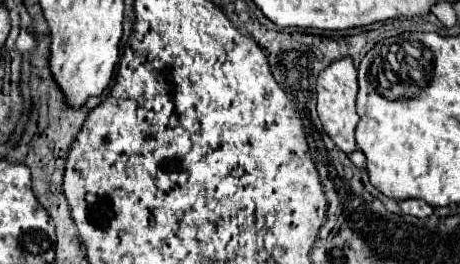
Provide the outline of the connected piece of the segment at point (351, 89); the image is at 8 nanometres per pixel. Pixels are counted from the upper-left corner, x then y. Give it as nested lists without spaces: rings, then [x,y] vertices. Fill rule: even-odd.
[[[343,57],[333,61],[327,69],[323,69],[317,77],[317,113],[319,119],[327,131],[327,135],[333,139],[333,143],[347,155],[351,155],[357,147],[355,143],[355,127],[359,121],[359,115],[355,111],[355,97],[357,97],[357,69],[351,61],[351,57]]]

